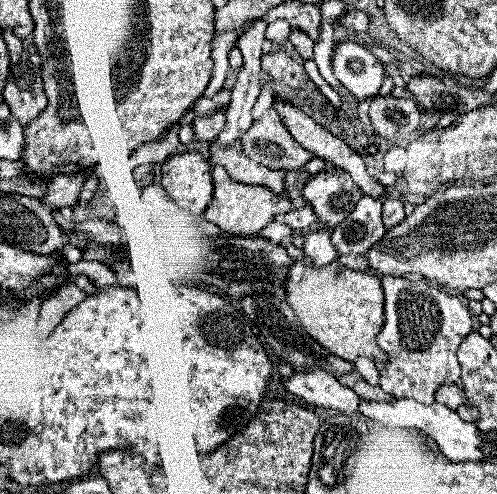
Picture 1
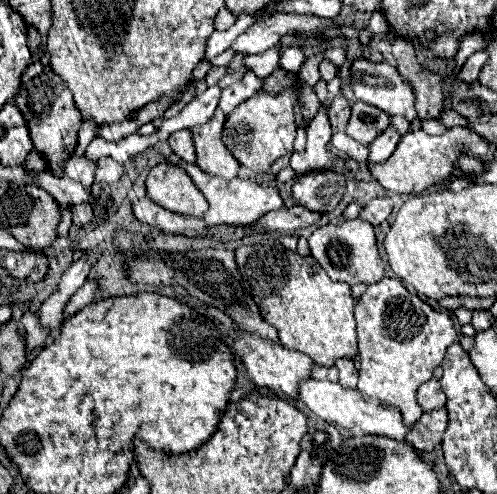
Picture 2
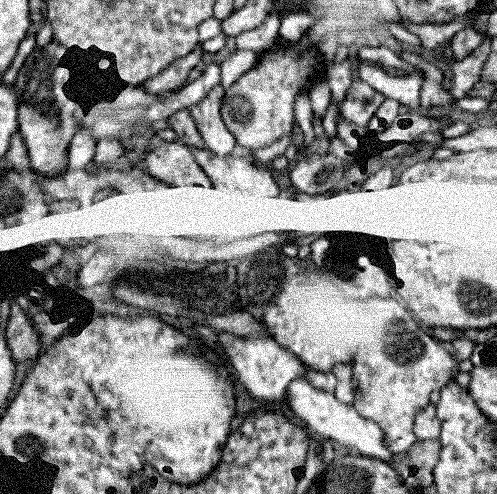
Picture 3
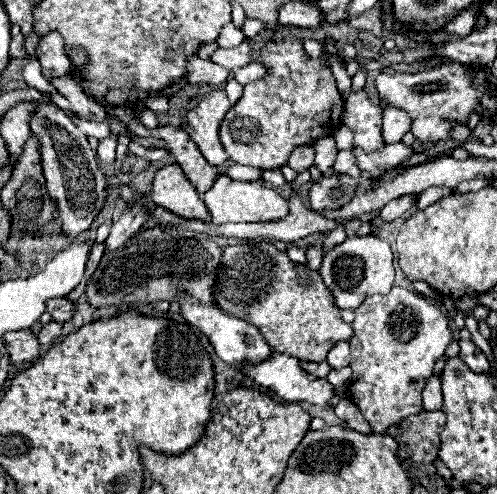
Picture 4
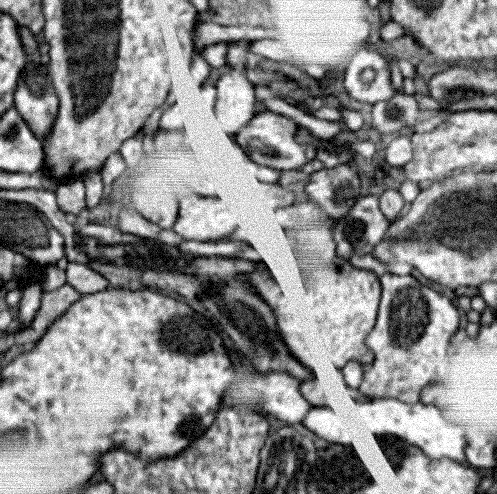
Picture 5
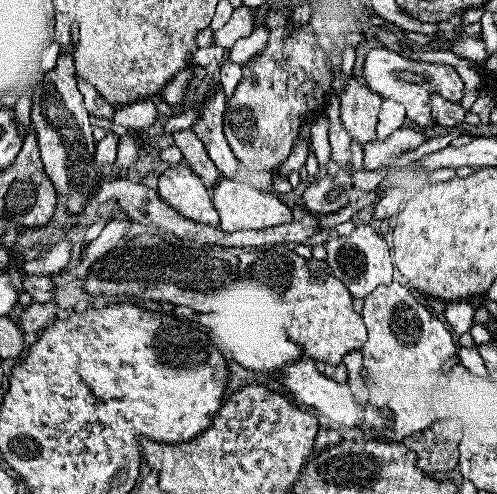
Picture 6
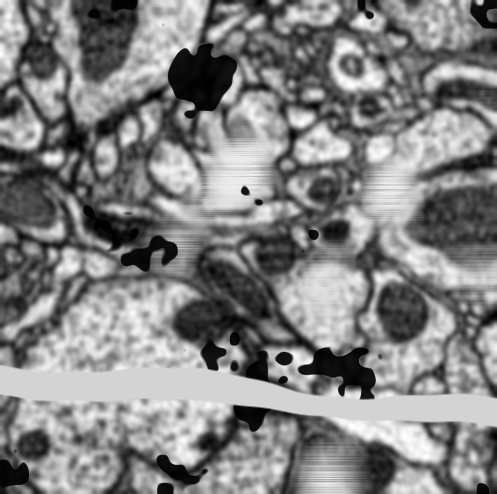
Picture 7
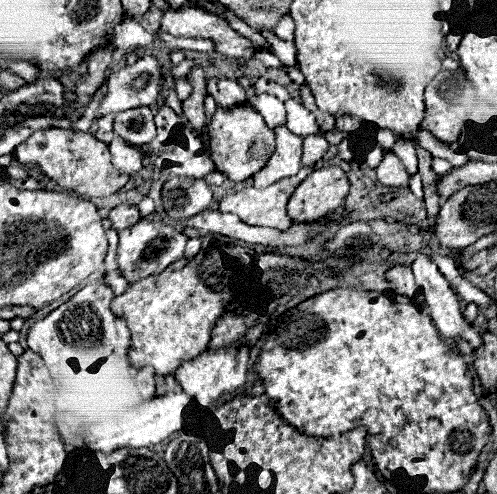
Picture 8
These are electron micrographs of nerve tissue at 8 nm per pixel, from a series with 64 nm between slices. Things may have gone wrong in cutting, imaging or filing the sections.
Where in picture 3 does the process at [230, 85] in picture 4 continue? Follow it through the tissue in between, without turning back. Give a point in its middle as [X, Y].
[241, 62]

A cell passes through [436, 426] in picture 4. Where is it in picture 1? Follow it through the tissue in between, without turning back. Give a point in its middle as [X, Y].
[468, 413]

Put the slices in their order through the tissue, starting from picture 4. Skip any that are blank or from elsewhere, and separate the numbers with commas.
4, 6, 3, 2, 8, 7, 5, 1

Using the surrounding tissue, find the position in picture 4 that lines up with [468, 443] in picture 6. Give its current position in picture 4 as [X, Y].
[450, 434]

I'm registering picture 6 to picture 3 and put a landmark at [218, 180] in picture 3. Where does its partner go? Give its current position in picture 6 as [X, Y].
[224, 209]

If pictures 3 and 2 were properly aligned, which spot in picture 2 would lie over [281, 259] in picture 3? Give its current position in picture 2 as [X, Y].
[281, 252]

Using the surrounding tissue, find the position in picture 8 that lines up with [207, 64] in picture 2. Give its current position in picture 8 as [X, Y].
[296, 74]

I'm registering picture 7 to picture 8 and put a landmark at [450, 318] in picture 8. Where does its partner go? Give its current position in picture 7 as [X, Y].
[45, 304]

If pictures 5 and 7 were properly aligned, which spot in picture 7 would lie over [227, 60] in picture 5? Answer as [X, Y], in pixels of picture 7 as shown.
[228, 37]

